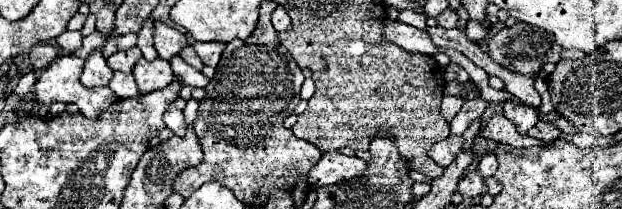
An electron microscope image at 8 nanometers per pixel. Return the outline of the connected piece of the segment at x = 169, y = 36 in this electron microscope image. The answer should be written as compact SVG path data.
M155 22L155 34L153 34L153 40L155 40L155 48L159 52L161 58L169 60L171 56L177 56L185 46L187 46L187 40L185 40L185 34L181 34L179 30L167 26L165 22Z

